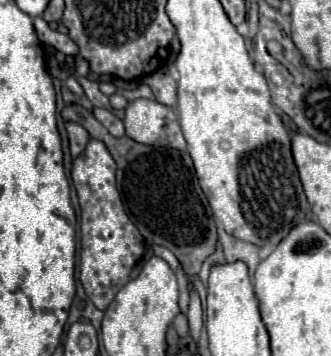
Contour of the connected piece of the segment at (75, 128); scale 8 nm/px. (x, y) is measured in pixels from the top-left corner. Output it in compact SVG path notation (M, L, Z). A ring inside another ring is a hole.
M67 122L67 134L69 134L69 146L71 146L71 156L77 158L81 156L81 152L85 150L87 142L89 142L89 134L81 124L75 122Z

